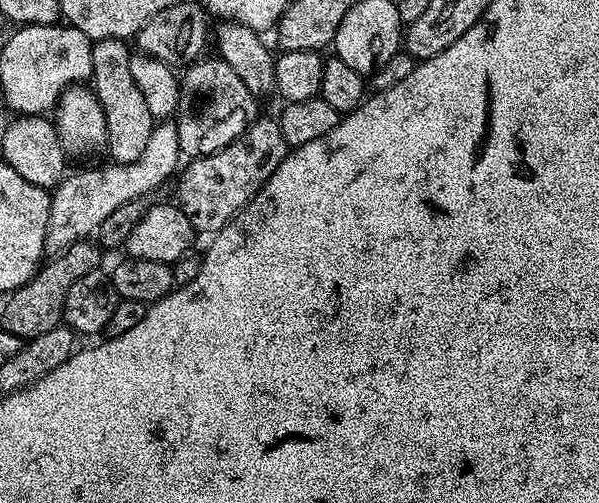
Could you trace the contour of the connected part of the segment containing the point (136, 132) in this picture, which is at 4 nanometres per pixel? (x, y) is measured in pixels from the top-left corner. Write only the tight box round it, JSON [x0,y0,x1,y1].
[90,37,154,165]

